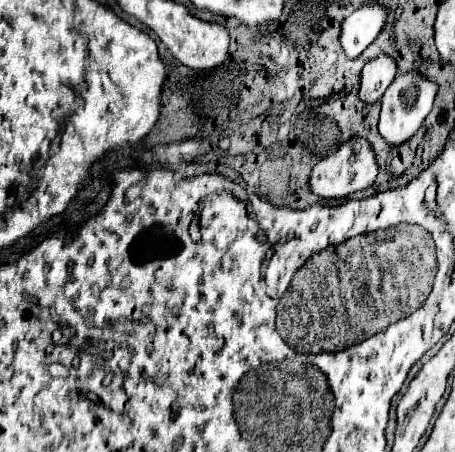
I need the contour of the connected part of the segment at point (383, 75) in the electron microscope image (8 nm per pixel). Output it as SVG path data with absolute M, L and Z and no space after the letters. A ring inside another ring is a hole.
M379 55L365 63L361 73L359 97L367 103L375 103L383 97L383 91L397 75L397 61L389 55Z

